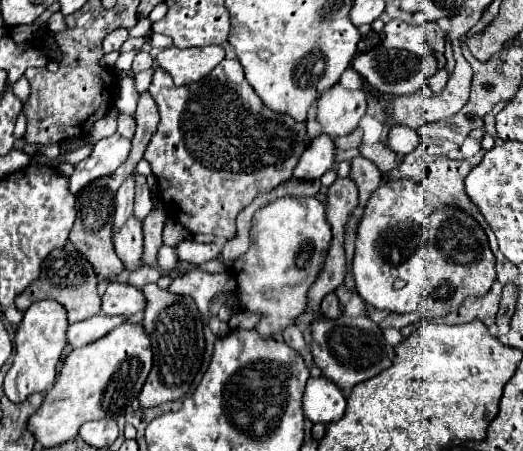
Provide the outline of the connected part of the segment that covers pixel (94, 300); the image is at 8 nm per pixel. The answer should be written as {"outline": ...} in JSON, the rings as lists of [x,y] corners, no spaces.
{"outline":[[[54,249],[44,259],[40,277],[16,297],[16,307],[20,311],[26,311],[34,301],[54,299],[60,305],[64,305],[64,309],[68,311],[70,323],[84,321],[84,319],[90,319],[92,315],[100,313],[100,295],[96,291],[96,285],[98,285],[98,277],[96,277],[94,267],[76,249]]]}

